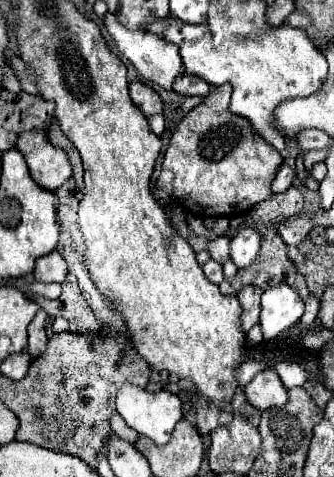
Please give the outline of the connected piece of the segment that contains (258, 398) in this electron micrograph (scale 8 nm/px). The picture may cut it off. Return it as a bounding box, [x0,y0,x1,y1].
[244,368,288,410]

